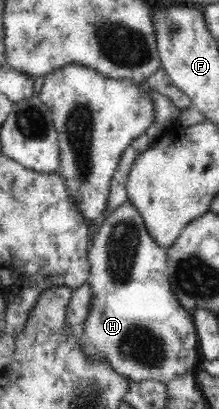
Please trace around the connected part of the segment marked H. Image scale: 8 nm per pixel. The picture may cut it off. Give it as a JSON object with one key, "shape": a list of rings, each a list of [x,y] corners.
{"shape":[[[129,200],[106,217],[93,239],[88,259],[87,283],[92,290],[92,299],[84,320],[84,331],[78,334],[82,352],[92,361],[102,360],[110,364],[112,370],[134,382],[155,379],[167,384],[178,375],[195,369],[199,340],[192,312],[186,311],[172,291],[167,270],[167,248],[160,247],[150,237],[140,212]]]}

